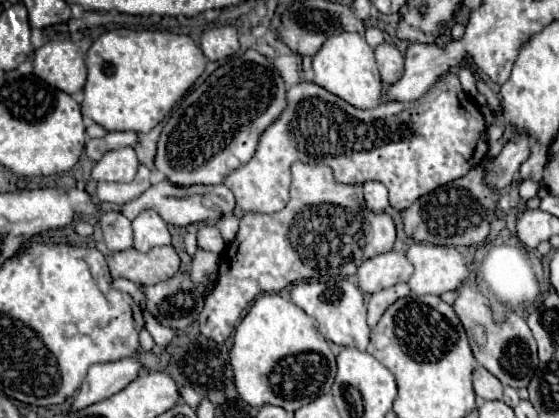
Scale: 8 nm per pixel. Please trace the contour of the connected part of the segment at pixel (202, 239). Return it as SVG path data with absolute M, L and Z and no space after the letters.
M202 226L198 230L198 246L204 248L204 250L220 254L226 244L224 244L224 240L222 240L222 236L220 236L216 226Z

